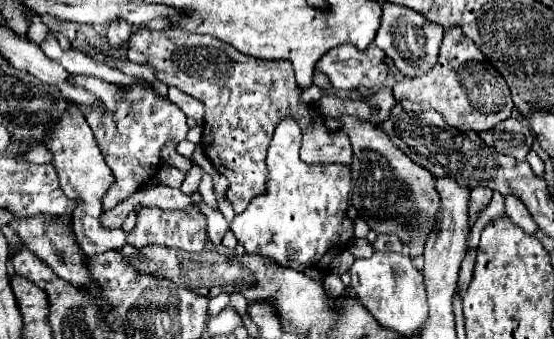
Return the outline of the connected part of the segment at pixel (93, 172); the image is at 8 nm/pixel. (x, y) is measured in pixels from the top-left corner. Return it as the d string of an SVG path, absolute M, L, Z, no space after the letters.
M67 109L65 115L61 117L61 121L57 123L57 127L47 135L45 147L53 153L53 167L57 169L59 185L61 185L63 193L69 199L75 199L75 203L77 203L77 207L73 211L75 235L77 235L81 249L85 251L85 257L93 257L95 253L105 253L107 249L115 249L115 251L121 249L125 245L125 241L117 241L117 239L125 239L125 231L123 229L107 229L101 225L101 215L103 215L101 199L107 193L107 189L111 187L113 177L111 177L111 169L105 163L105 157L99 151L93 131L87 125L83 113L79 109Z

